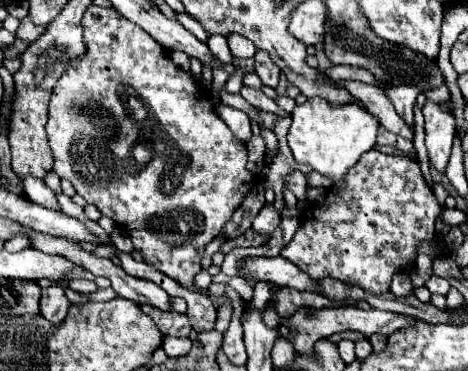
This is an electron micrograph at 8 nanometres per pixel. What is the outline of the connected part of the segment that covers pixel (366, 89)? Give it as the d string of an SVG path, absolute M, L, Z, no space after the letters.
M333 82L331 84L339 84L339 88L347 88L347 92L351 92L351 96L361 102L373 116L377 116L381 120L381 126L385 126L389 132L395 132L407 140L413 138L411 128L401 120L401 116L395 112L391 100L387 98L387 94L371 84L363 84L363 82Z

